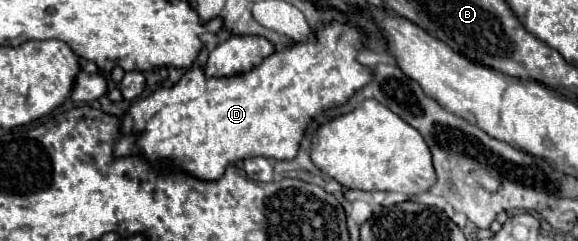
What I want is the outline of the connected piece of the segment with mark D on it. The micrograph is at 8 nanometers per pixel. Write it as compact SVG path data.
M331 21L317 27L313 41L293 43L283 51L275 51L249 73L207 79L201 69L191 69L173 87L157 89L143 101L133 103L127 115L133 119L135 133L139 133L141 151L153 165L171 163L193 177L215 181L225 173L227 165L239 159L257 155L295 159L309 123L323 111L345 105L355 91L373 81L373 71L357 61L361 51L365 51L365 33L355 23Z

